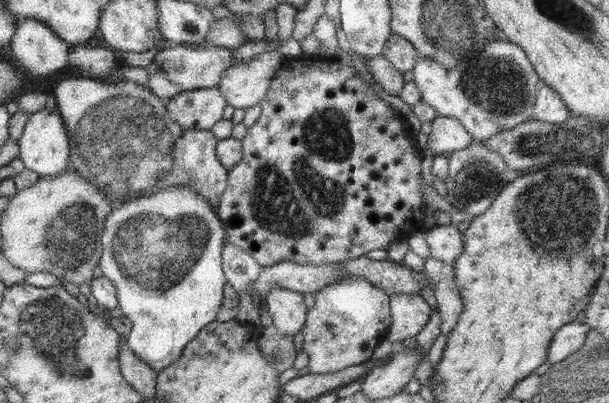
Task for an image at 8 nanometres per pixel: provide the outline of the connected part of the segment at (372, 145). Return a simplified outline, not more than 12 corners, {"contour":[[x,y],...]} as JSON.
{"contour":[[353,68],[271,78],[216,211],[262,267],[425,231],[415,136]]}

